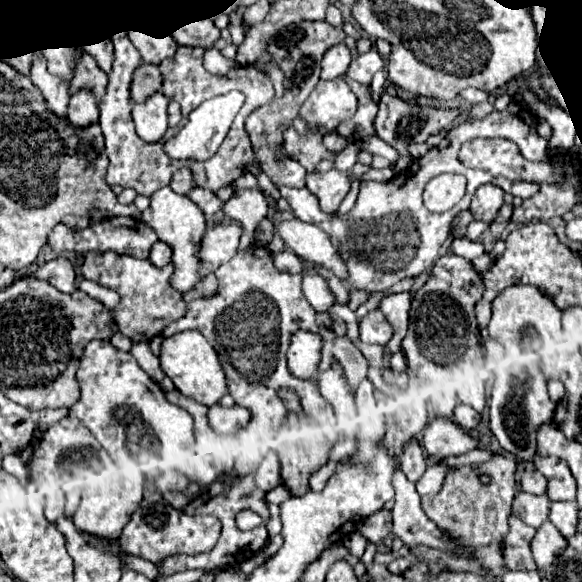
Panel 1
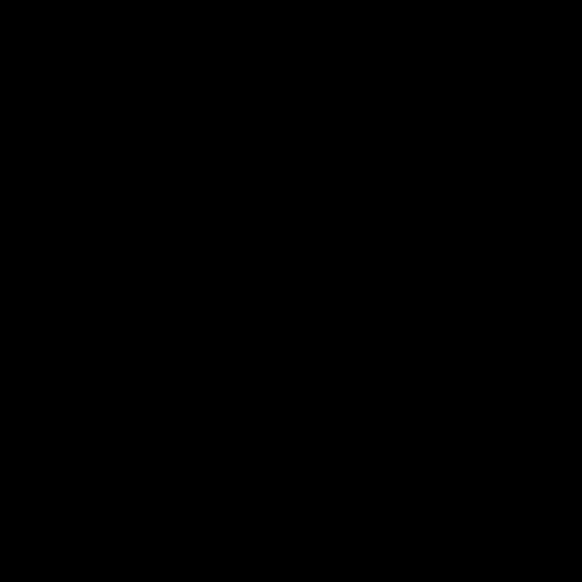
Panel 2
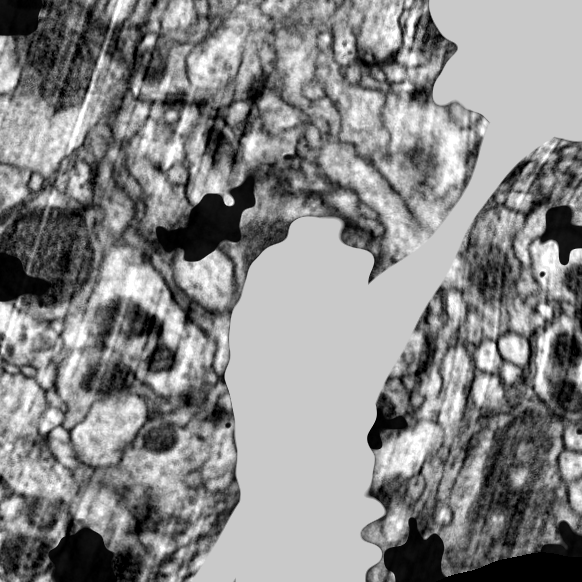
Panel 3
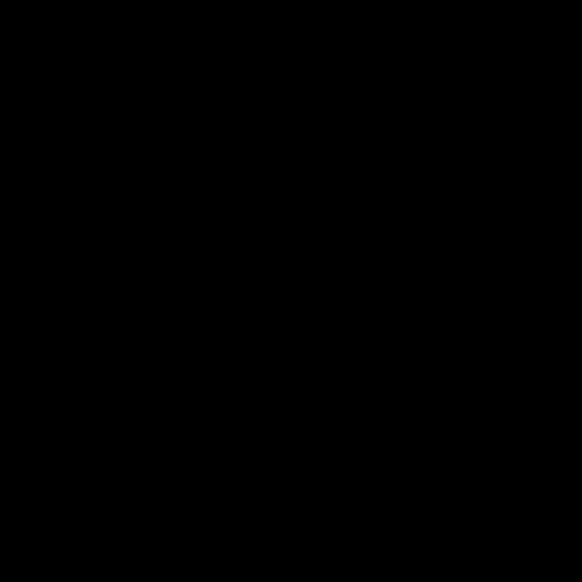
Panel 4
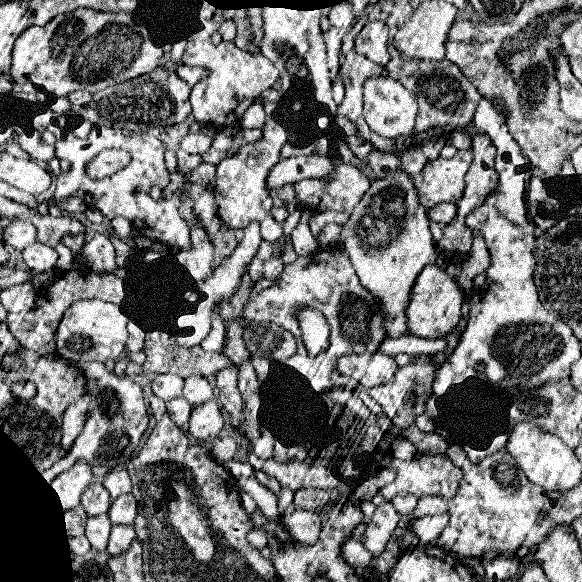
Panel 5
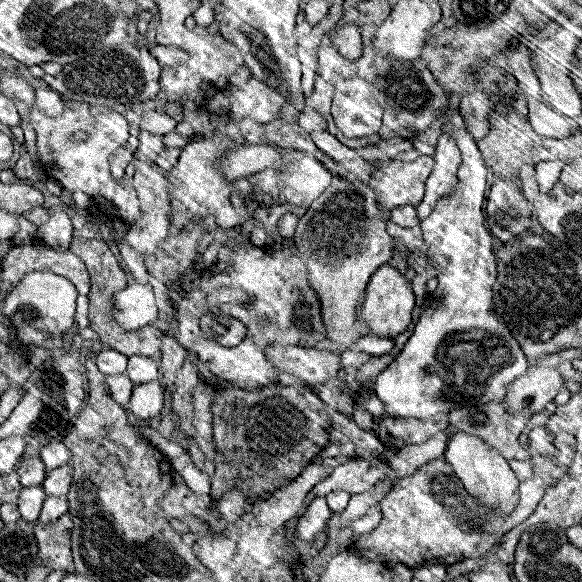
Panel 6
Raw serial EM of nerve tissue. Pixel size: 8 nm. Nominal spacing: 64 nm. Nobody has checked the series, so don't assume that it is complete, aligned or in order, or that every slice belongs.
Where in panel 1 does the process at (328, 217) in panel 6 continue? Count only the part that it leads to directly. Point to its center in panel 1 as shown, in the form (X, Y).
(179, 223)

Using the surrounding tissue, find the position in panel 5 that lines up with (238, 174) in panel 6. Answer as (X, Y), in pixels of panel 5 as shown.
(277, 186)

